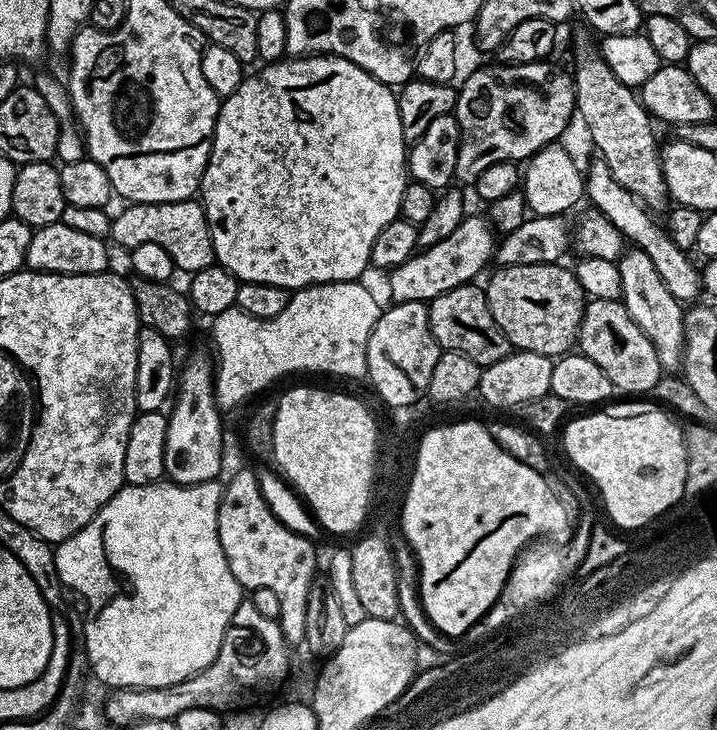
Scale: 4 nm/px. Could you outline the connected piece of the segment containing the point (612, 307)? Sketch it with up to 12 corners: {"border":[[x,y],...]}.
{"border":[[589,299],[578,337],[620,392],[655,389],[654,342],[620,300]]}

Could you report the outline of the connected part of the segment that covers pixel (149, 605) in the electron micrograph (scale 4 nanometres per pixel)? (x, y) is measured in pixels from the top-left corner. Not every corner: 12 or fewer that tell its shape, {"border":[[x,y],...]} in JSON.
{"border":[[216,480],[125,484],[55,545],[91,675],[206,670],[240,583]]}

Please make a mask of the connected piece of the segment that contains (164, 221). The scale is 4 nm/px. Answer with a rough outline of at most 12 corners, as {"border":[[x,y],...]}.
{"border":[[199,199],[124,206],[110,240],[154,242],[185,274],[216,264]]}

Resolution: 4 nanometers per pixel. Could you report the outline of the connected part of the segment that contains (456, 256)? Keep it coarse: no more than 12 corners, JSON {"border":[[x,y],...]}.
{"border":[[483,215],[387,273],[391,299],[473,283],[498,243]]}

